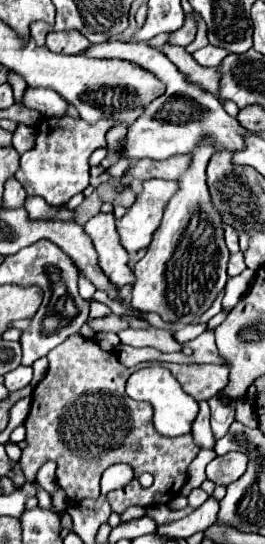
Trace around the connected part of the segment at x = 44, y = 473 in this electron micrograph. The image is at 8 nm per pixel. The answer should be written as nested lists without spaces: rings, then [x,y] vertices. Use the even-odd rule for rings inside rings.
[[[52,461],[45,463],[37,473],[36,482],[49,494],[60,489],[55,478],[56,464]]]

